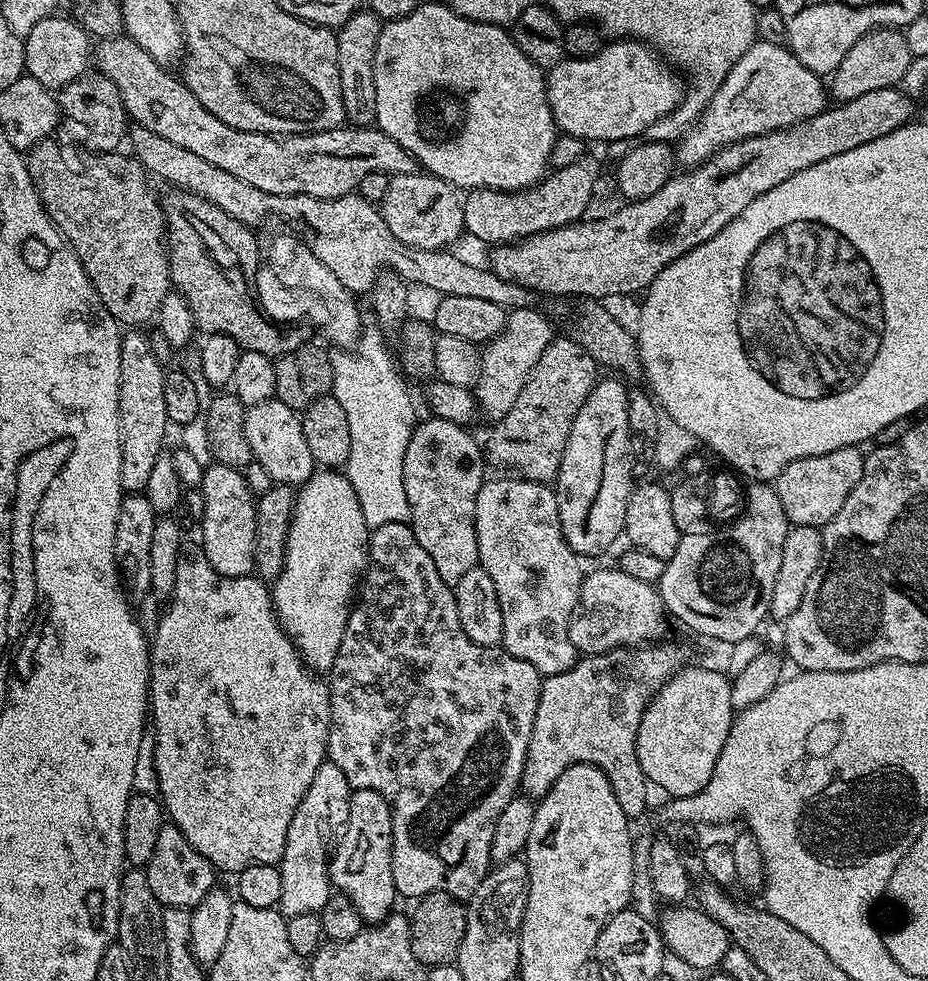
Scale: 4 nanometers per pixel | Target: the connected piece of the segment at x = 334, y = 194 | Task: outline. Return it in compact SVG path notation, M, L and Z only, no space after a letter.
M121 34L113 40L100 40L94 48L95 63L104 64L102 74L118 86L122 94L124 109L128 111L128 119L133 125L154 130L154 134L167 138L178 146L190 150L190 154L198 154L198 158L206 158L218 170L226 170L226 174L234 174L234 178L242 178L242 182L250 182L250 186L258 186L271 196L309 196L333 200L357 191L359 183L366 174L385 172L389 177L401 176L417 171L418 165L411 154L394 138L381 132L375 126L341 126L325 132L296 132L292 136L270 136L267 132L243 132L237 128L226 126L198 98L194 98L191 90L184 85L179 75L171 76L169 69L158 63L138 42L134 42L127 34Z

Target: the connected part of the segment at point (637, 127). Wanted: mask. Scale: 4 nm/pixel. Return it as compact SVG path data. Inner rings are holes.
M627 38L605 43L598 55L590 58L566 58L547 73L546 83L557 129L563 135L585 142L632 142L643 137L654 121L669 116L680 105L686 91L681 77L671 67L665 66L649 45Z

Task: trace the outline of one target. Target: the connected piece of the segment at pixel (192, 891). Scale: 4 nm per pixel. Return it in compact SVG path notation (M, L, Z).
M165 822L162 830L158 830L154 858L150 858L146 871L150 890L154 890L154 898L158 898L164 908L194 909L196 904L206 898L207 892L217 883L216 876L218 877L217 869L212 867L212 863L202 858L202 854L198 854L198 850L186 842L182 830L178 830L171 822Z

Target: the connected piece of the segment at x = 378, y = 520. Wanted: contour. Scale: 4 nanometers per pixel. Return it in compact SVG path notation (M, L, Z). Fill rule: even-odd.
M369 322L363 325L360 343L355 348L331 353L330 394L342 405L342 410L346 410L346 419L350 421L350 458L346 475L350 486L354 486L354 494L358 494L358 506L362 506L362 518L366 518L369 530L390 522L407 524L412 519L410 502L406 502L406 486L402 482L402 462L418 415L412 405L412 396L400 378L401 369L393 353L392 356L388 353L384 340L385 333Z

